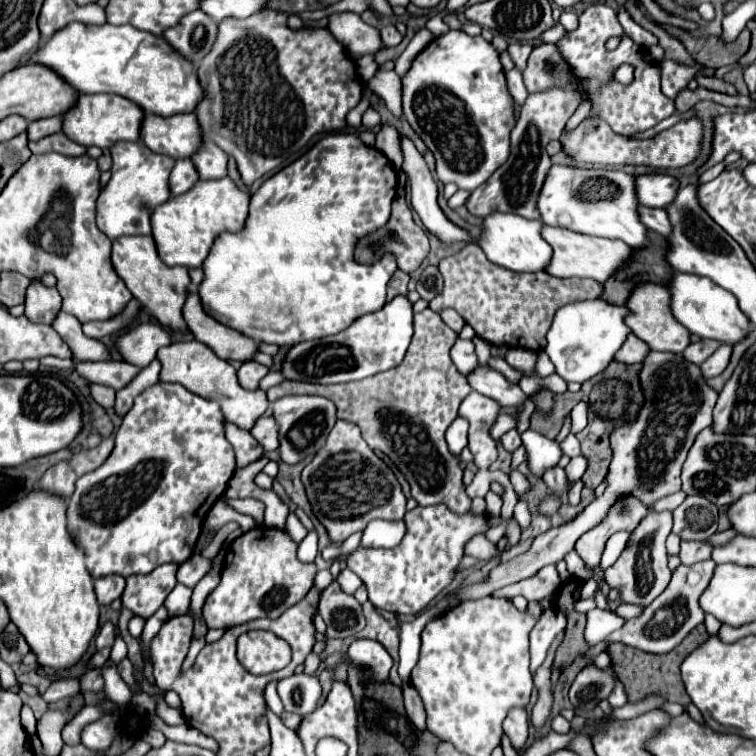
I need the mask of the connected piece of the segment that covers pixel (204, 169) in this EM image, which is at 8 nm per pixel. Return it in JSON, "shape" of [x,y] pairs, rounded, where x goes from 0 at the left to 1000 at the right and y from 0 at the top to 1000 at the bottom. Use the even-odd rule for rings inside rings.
{"shape":[[[275,185],[272,193],[259,206],[254,206],[254,214],[265,230],[265,238],[280,238],[280,235],[299,233],[302,206],[280,185]]]}

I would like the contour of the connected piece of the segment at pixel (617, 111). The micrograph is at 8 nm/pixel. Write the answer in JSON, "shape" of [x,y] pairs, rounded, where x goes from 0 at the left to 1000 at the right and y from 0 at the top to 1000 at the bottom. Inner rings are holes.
{"shape":[[[783,5],[767,21],[767,34],[759,42],[751,42],[749,50],[738,56],[738,63],[759,90],[762,101],[778,108],[778,124],[783,127],[783,148],[780,153],[791,153],[804,159],[812,175],[817,177],[841,177],[865,169],[873,159],[892,151],[892,132],[881,130],[873,122],[873,90],[868,85],[854,85],[849,79],[849,63],[841,61],[833,50],[825,48],[823,34],[815,24],[815,13],[802,5]],[[807,48],[817,48],[820,58],[810,69],[802,66],[802,53]],[[820,85],[836,85],[841,90],[839,108],[833,114],[823,114],[810,106],[812,93]]]}

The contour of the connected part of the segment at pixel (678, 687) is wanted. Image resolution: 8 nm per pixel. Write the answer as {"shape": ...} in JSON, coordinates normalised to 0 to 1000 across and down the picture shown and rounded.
{"shape":[[[923,825],[907,844],[902,852],[897,852],[889,862],[881,862],[881,865],[857,865],[857,862],[847,862],[841,857],[833,857],[828,852],[820,852],[820,849],[810,849],[802,854],[802,862],[810,873],[810,884],[812,889],[820,894],[820,899],[828,905],[828,915],[831,915],[831,923],[833,929],[841,929],[847,923],[852,923],[857,915],[876,915],[884,929],[899,929],[902,934],[913,931],[913,921],[907,918],[907,910],[905,910],[905,902],[899,897],[899,878],[905,876],[905,870],[913,865],[913,860],[918,860],[923,852],[929,852],[934,847],[937,836],[931,831],[931,825]]]}

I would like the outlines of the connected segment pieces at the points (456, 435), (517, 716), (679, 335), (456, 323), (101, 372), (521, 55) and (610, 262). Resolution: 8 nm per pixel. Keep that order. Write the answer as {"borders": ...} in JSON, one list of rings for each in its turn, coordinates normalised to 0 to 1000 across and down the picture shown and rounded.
{"borders":[[[[603,550],[603,556],[590,569],[590,585],[595,598],[608,601],[611,593],[619,587],[619,556],[611,550]]],[[[680,937],[677,942],[672,942],[669,952],[667,952],[667,968],[675,976],[677,987],[683,995],[690,995],[698,979],[698,947],[693,937]]],[[[849,376],[836,389],[836,397],[831,397],[831,407],[836,407],[836,418],[831,418],[831,431],[862,463],[902,468],[913,458],[913,439],[905,431],[899,431],[899,426],[889,418],[886,399],[889,399],[889,389],[881,378],[876,378],[876,376]]],[[[585,410],[582,413],[582,418],[585,418],[585,423],[601,437],[601,439],[608,439],[611,437],[611,431],[614,431],[614,421],[608,421],[606,418],[606,413],[598,413],[598,410]]],[[[103,479],[101,489],[106,497],[116,500],[124,508],[138,508],[151,516],[164,513],[180,495],[180,484],[169,479]]],[[[680,56],[680,58],[672,61],[672,71],[675,71],[677,82],[683,85],[683,90],[685,90],[688,95],[693,95],[701,69],[704,69],[704,58],[701,58],[701,56]]],[[[720,299],[717,312],[733,328],[730,349],[725,352],[722,360],[728,360],[730,365],[738,365],[738,368],[765,365],[765,368],[786,368],[791,373],[799,373],[799,370],[810,368],[817,357],[823,357],[839,339],[839,331],[820,317],[775,312],[775,310],[765,310],[765,307],[746,304],[746,302],[730,302],[730,299]]]]}

